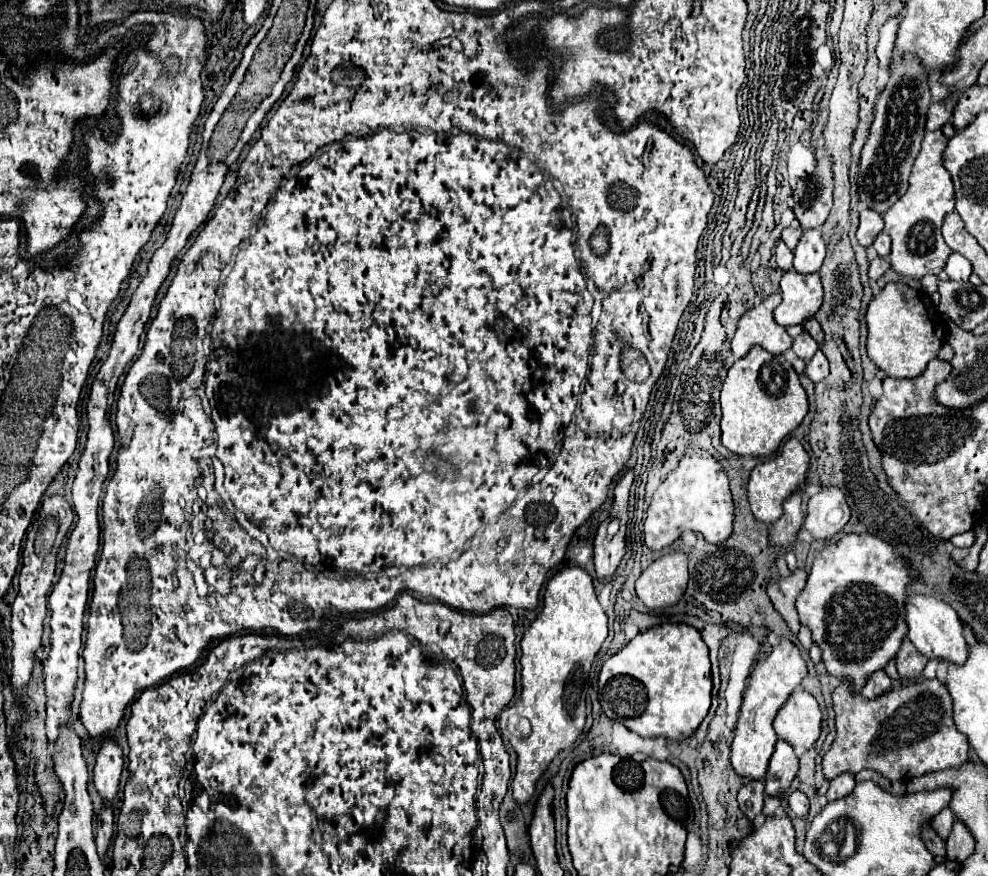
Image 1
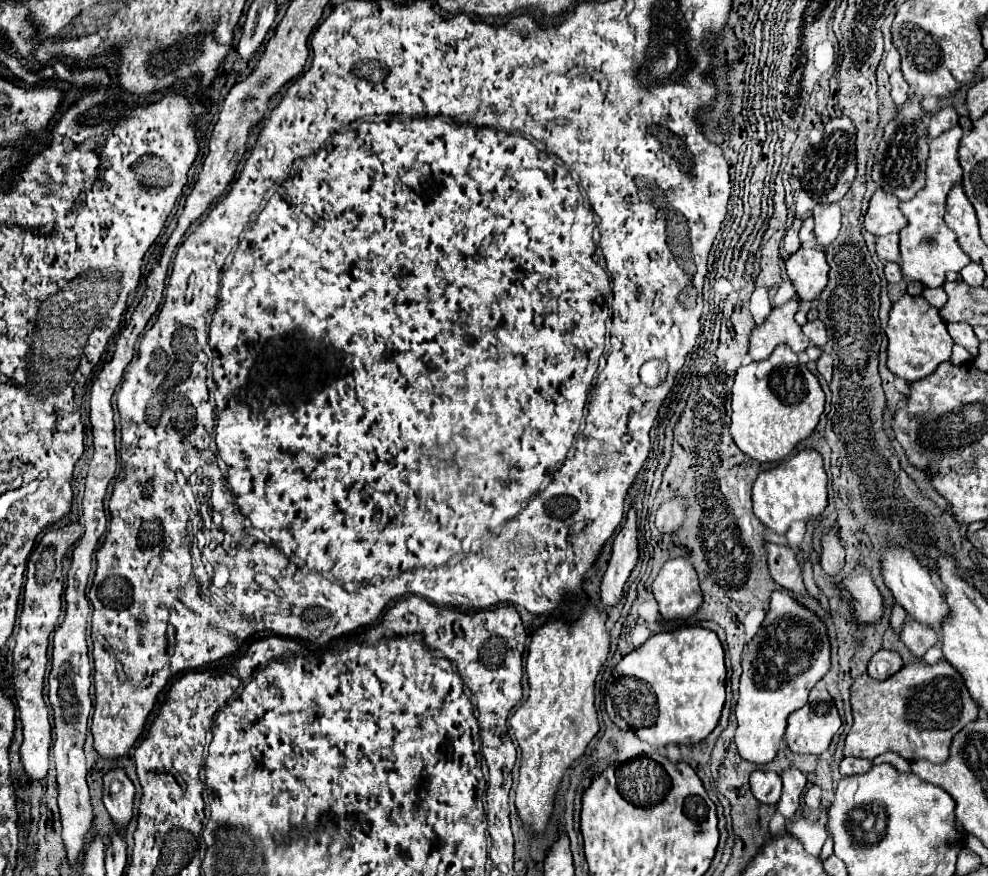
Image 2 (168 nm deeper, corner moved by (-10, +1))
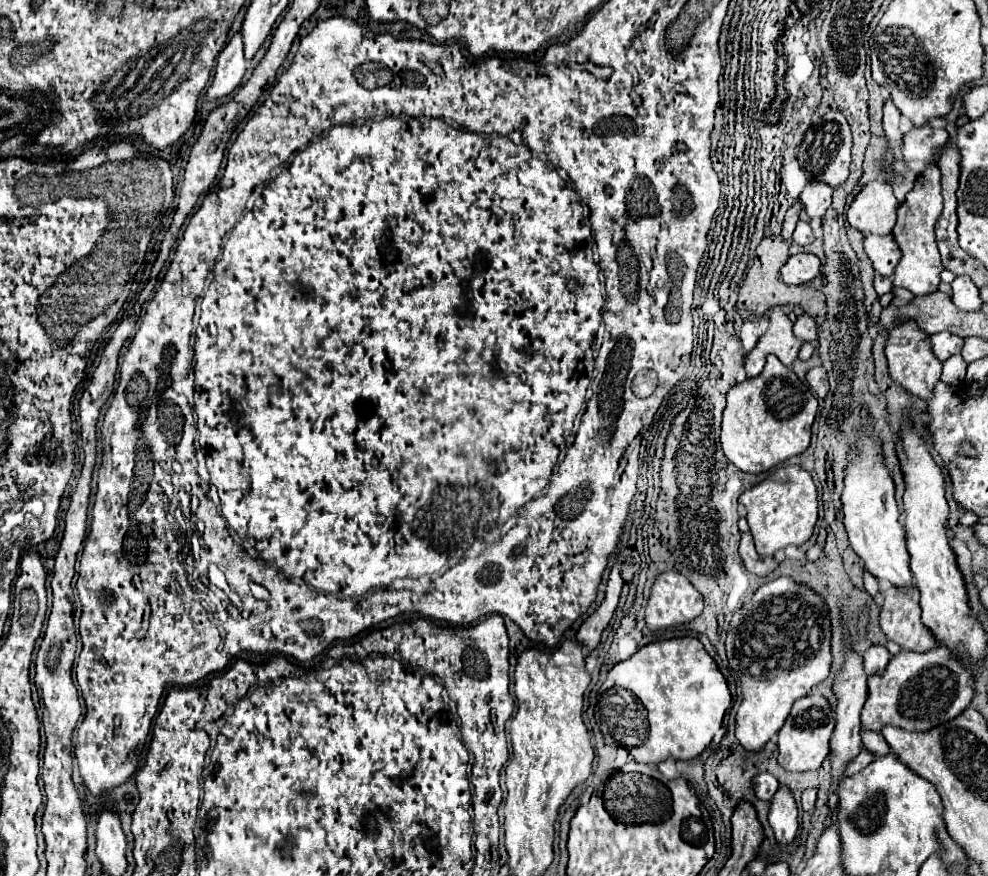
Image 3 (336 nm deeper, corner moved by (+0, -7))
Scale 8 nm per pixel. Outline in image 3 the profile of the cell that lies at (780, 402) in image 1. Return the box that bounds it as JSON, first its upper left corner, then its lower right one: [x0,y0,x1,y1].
[722,354,818,474]

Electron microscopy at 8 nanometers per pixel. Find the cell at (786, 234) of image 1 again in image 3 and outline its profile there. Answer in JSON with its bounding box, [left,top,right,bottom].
[792,220,814,246]

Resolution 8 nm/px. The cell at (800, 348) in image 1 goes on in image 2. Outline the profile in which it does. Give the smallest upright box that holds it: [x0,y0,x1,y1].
[802,318,826,348]

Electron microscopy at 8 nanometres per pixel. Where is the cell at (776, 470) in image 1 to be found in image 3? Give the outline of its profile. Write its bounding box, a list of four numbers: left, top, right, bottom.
[740,466,818,556]

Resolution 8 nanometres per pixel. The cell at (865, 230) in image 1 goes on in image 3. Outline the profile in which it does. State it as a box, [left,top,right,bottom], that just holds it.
[846,182,896,236]

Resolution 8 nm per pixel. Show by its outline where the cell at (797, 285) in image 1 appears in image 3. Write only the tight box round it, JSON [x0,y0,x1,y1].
[780,254,820,286]

